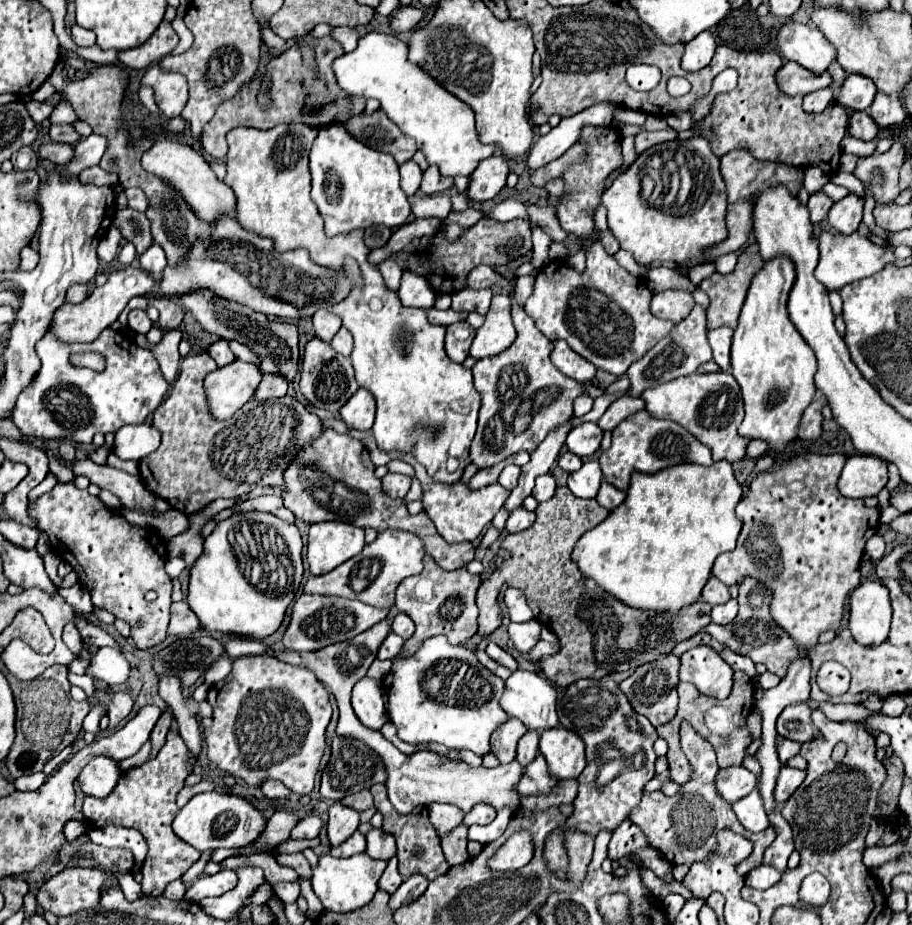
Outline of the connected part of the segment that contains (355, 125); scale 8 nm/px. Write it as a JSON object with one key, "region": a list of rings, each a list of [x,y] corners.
{"region":[[[382,111],[366,117],[356,115],[346,123],[346,129],[368,147],[390,153],[396,163],[406,163],[416,153],[414,139],[408,139]]]}

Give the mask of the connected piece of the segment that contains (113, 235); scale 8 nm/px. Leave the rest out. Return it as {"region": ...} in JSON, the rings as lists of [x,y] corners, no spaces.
{"region":[[[112,225],[110,231],[108,231],[108,235],[106,235],[106,237],[100,241],[100,245],[98,245],[98,257],[100,257],[102,261],[110,263],[110,261],[116,257],[116,253],[118,253],[120,241],[122,241],[122,235],[118,233],[118,225]]]}

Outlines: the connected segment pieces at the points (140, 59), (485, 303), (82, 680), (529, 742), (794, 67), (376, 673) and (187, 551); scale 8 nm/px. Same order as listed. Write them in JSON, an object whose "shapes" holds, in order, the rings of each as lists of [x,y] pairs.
{"shapes":[[[[162,21],[160,27],[154,31],[154,35],[140,47],[134,47],[130,51],[120,51],[118,59],[122,65],[130,65],[132,69],[146,69],[154,63],[158,63],[162,57],[170,55],[178,45],[178,35],[172,29],[170,21]]],[[[466,287],[452,295],[452,309],[454,311],[478,311],[484,315],[490,307],[490,299],[492,299],[490,289],[476,291],[476,289]]],[[[68,673],[68,680],[72,685],[82,687],[86,691],[86,697],[94,697],[96,695],[96,687],[93,679],[88,675],[77,675],[74,673]]],[[[528,731],[528,733],[520,739],[520,743],[518,743],[518,755],[516,755],[516,761],[522,763],[522,765],[526,767],[526,765],[530,765],[530,763],[536,759],[538,753],[540,753],[538,733]]],[[[788,61],[776,73],[776,83],[778,83],[778,87],[784,95],[790,95],[790,97],[808,95],[808,93],[814,93],[818,89],[828,87],[830,85],[830,75],[828,73],[814,75],[808,69],[800,67],[798,63]]],[[[376,659],[376,661],[370,665],[368,675],[370,675],[370,677],[376,677],[376,679],[384,679],[384,675],[390,671],[390,667],[392,667],[392,661],[380,661],[380,659]]],[[[216,499],[214,503],[208,503],[208,507],[204,507],[202,511],[196,511],[194,515],[188,515],[190,527],[184,533],[180,533],[180,535],[176,535],[168,541],[168,555],[184,559],[186,567],[192,569],[196,559],[202,555],[202,543],[204,543],[202,527],[212,517],[216,517],[222,509],[232,507],[234,503],[236,503],[236,499]]]]}

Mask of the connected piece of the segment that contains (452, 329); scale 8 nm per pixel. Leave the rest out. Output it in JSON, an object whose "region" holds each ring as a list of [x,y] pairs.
{"region":[[[466,321],[446,327],[446,353],[454,363],[462,363],[468,357],[468,349],[472,345],[474,335],[476,329],[470,327],[470,323]]]}

